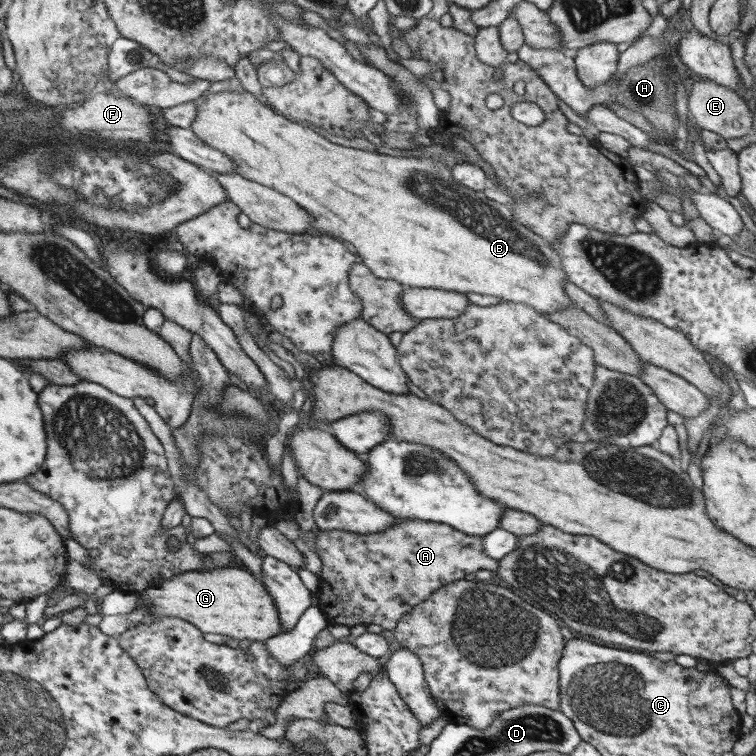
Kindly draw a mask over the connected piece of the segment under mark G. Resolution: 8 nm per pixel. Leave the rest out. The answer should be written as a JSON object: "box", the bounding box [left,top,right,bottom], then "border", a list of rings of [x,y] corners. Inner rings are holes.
{"box":[135,567,281,643],"border":[[[222,567],[217,568],[217,570],[211,570],[211,572],[193,570],[175,574],[171,578],[153,578],[151,586],[135,592],[135,595],[137,595],[135,609],[139,605],[145,605],[147,611],[149,611],[149,616],[139,623],[148,624],[153,619],[159,619],[159,617],[177,617],[196,626],[203,635],[222,634],[238,641],[245,638],[245,640],[261,641],[262,643],[267,638],[281,633],[281,623],[279,623],[279,615],[277,615],[277,609],[273,605],[273,599],[265,591],[261,580],[252,575],[244,567]]]}

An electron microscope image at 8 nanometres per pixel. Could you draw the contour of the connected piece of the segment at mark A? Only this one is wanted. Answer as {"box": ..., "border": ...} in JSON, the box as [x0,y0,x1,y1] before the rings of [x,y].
{"box":[314,520,497,630],"border":[[[397,520],[394,526],[376,534],[356,534],[348,531],[319,530],[314,539],[315,553],[321,561],[318,590],[315,592],[317,605],[332,625],[377,624],[391,630],[399,617],[413,606],[423,602],[429,593],[442,585],[463,579],[465,574],[476,570],[497,570],[497,561],[485,554],[481,537],[462,534],[445,524],[417,520]]]}

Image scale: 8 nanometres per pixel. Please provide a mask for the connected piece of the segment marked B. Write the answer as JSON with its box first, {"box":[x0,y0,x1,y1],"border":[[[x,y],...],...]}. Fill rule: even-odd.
{"box":[189,91,571,314],"border":[[[247,91],[210,93],[194,104],[195,118],[189,128],[203,143],[231,159],[239,176],[287,196],[313,214],[311,227],[344,241],[377,278],[395,280],[409,288],[489,294],[501,302],[528,304],[540,314],[553,314],[571,306],[571,299],[563,291],[567,275],[551,246],[515,222],[507,205],[455,182],[451,167],[431,158],[389,156],[337,145],[305,124],[273,112]]]}

